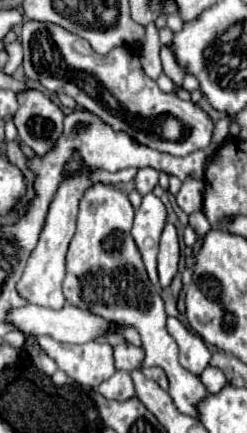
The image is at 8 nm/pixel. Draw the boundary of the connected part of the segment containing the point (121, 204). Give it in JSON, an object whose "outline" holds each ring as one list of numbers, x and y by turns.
{"outline":[[97,183,95,187,91,187,91,191,87,191,87,195,83,195,81,205,79,205,77,231,75,231,75,235,69,243,69,251,67,251,67,277,63,281,63,293,65,293,65,299,69,305,91,311,95,315,101,315,107,321,125,323,125,325,135,327,139,331,143,347,145,347,143,367,161,367,167,373,169,395,171,395,175,407,181,413,193,417,195,411,191,411,191,403,195,403,195,399,203,399,203,395,207,395,207,389,201,383,201,379,197,375,191,375,187,369,183,369,177,359,177,353,179,353,177,343,165,329,167,315,165,315,163,301,147,277,145,265,143,265,137,245,131,237,131,225,133,225,133,207,123,191,119,191,111,185,103,185,103,183]]}

